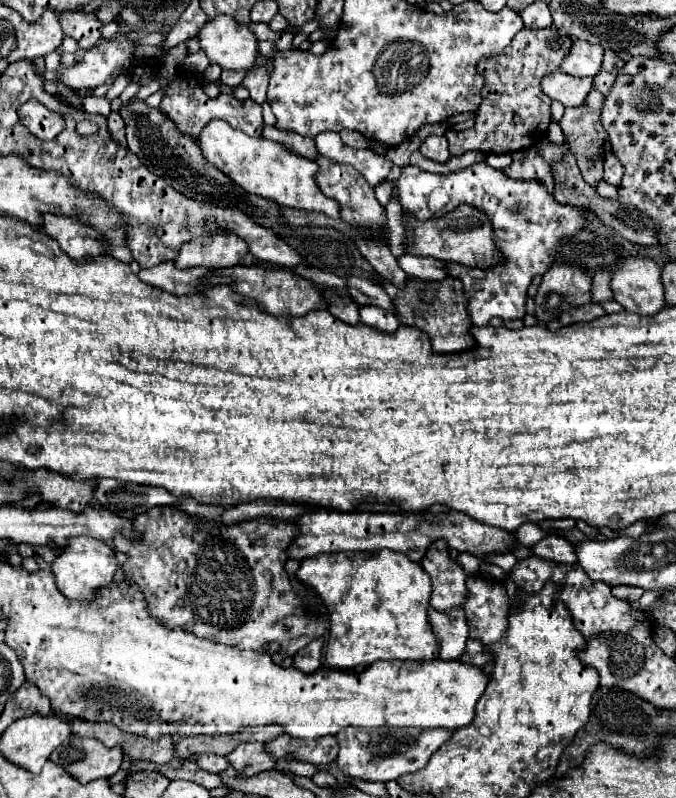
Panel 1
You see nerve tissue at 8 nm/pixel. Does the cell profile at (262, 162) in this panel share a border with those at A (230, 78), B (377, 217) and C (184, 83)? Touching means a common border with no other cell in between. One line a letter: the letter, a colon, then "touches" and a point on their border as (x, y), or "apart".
A: apart
B: touches (324, 193)
C: touches (230, 125)

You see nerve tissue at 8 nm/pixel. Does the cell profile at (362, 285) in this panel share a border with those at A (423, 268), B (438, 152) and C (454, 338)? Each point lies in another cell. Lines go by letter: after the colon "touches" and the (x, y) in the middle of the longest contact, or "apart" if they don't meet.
A: apart
B: apart
C: touches (388, 295)

